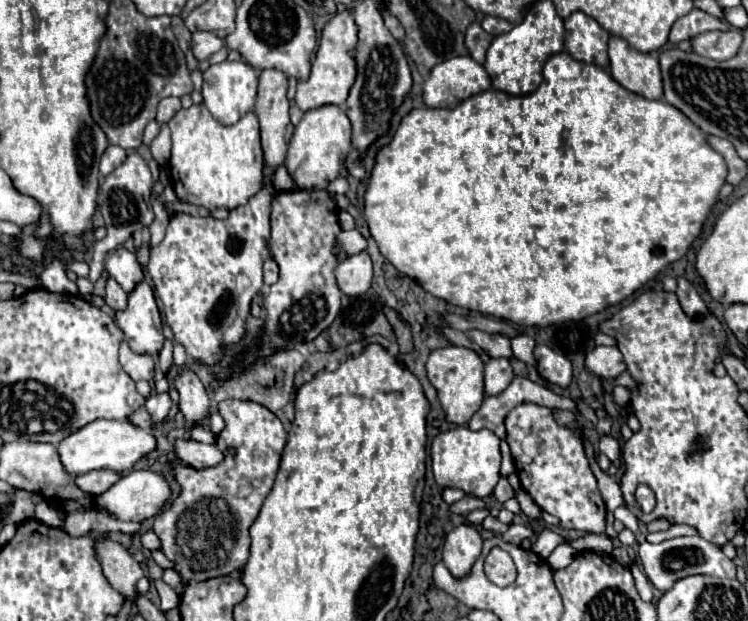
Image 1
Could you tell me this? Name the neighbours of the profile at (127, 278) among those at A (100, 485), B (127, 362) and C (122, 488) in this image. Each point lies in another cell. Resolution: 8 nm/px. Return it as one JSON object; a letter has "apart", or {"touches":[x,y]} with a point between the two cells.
{"A":"apart","B":"apart","C":"apart"}

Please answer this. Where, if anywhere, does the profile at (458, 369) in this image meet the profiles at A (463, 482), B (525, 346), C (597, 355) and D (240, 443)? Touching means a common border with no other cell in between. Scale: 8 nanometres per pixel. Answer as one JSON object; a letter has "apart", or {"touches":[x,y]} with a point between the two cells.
{"A":{"touches":[459,425]},"B":"apart","C":"apart","D":"apart"}

